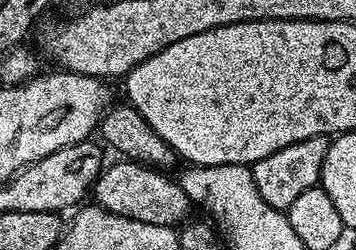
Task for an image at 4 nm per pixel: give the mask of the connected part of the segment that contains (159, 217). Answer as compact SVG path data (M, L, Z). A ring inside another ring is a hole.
M109 162L92 184L90 195L95 206L122 217L130 217L134 221L146 221L146 225L175 228L189 218L188 210L193 210L193 203L179 184L172 177L166 176L169 174L142 163L116 162L120 163Z

